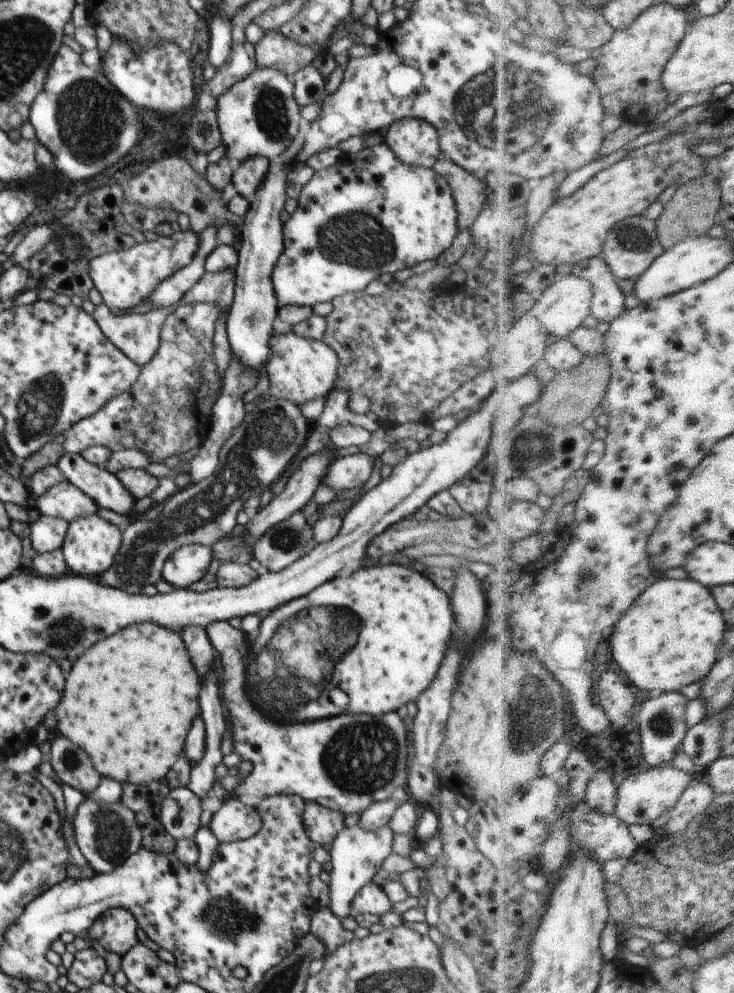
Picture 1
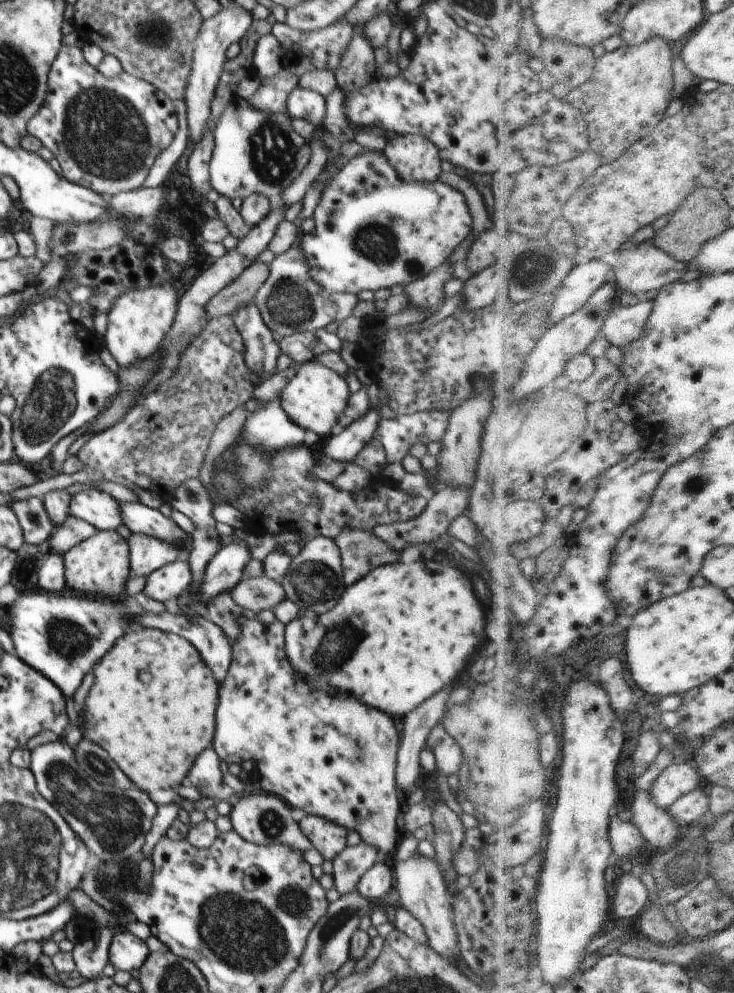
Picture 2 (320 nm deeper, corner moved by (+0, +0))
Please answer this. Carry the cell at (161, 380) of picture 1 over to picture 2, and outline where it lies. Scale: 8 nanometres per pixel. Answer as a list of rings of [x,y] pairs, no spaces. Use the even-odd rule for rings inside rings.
[[[233,316],[210,319],[183,352],[179,368],[172,377],[163,382],[155,393],[150,393],[145,399],[140,398],[138,404],[125,414],[123,420],[82,446],[77,457],[84,463],[83,471],[73,475],[63,472],[45,481],[38,481],[32,486],[12,490],[10,496],[15,501],[36,497],[43,502],[44,495],[48,492],[65,490],[74,483],[92,484],[103,480],[112,480],[127,487],[139,487],[155,493],[159,498],[162,498],[162,494],[172,496],[188,479],[198,478],[201,465],[204,464],[204,456],[208,456],[208,444],[209,440],[212,440],[215,426],[220,424],[220,420],[226,414],[253,398],[255,387],[256,384],[249,379],[249,368],[245,363],[245,344]]]

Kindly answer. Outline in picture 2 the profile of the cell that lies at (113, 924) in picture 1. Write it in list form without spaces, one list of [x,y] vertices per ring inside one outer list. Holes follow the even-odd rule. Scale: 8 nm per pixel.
[[[118,930],[109,948],[109,962],[115,970],[132,972],[139,969],[148,958],[147,944],[128,930]]]

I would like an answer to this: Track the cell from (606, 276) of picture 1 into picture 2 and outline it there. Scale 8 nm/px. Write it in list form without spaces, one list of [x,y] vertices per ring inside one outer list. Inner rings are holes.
[[[644,300],[629,307],[616,307],[610,311],[602,334],[612,345],[624,350],[638,340],[655,311],[655,300]]]

